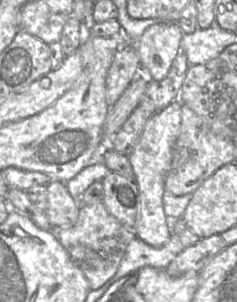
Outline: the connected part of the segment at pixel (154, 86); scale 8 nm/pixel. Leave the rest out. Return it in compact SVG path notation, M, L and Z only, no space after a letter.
M180 52L164 79L156 81L149 78L143 99L151 103L154 113L163 110L173 102L179 102L180 90L189 67L186 55Z

